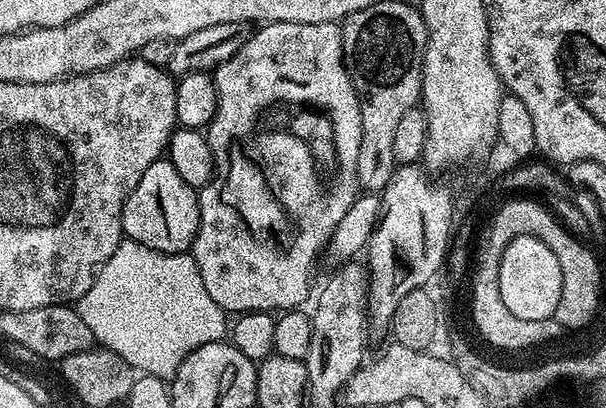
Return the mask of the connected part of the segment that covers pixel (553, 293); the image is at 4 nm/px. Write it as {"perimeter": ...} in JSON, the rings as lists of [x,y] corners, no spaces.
{"perimeter":[[[517,236],[508,245],[502,255],[502,261],[498,267],[498,281],[500,282],[500,293],[504,303],[519,318],[526,319],[548,319],[553,317],[561,292],[560,262],[556,262],[556,254],[540,242],[535,236]]]}

